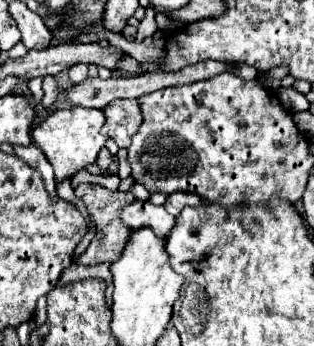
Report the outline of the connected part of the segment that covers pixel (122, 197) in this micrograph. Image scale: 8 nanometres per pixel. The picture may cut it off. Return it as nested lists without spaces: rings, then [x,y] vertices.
[[[80,184],[74,188],[74,194],[80,196],[80,200],[84,202],[94,226],[96,226],[96,234],[90,242],[90,246],[84,250],[84,254],[78,256],[78,264],[86,264],[86,266],[92,266],[92,264],[100,264],[100,262],[116,262],[122,248],[126,248],[128,240],[130,240],[130,234],[132,234],[132,228],[126,228],[126,224],[122,224],[122,218],[120,218],[120,212],[126,204],[132,204],[136,202],[134,194],[132,192],[120,192],[120,190],[108,190],[108,188],[102,188],[98,184]]]

